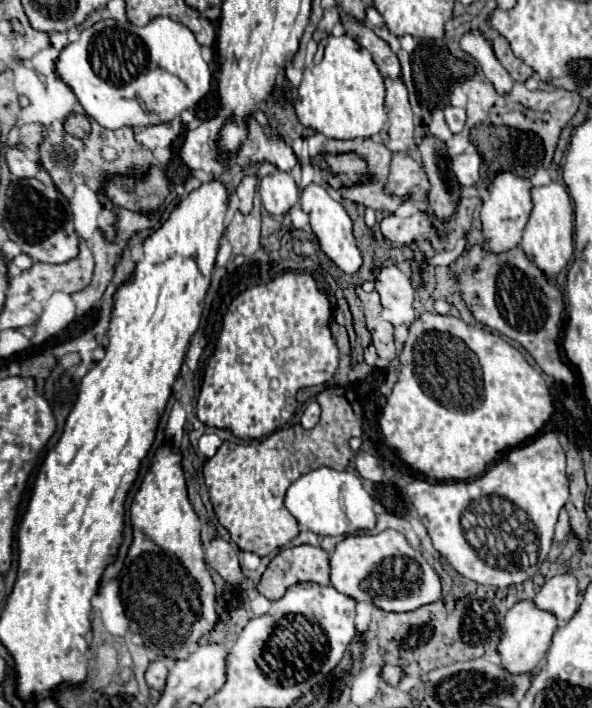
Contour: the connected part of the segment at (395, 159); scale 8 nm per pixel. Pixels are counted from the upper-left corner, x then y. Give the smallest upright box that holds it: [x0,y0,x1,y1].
[384,151,428,211]

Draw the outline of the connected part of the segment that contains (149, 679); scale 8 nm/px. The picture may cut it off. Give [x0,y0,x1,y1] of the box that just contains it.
[146,661,168,691]

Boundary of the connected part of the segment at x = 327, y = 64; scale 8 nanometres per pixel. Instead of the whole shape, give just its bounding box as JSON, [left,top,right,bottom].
[296,35,388,139]

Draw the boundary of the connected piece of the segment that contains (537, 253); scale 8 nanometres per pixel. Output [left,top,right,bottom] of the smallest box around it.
[522,183,574,277]

